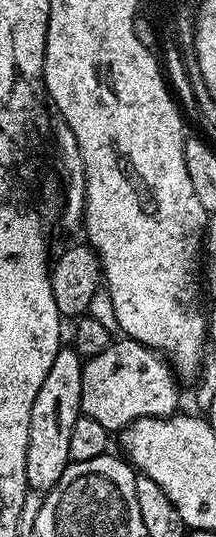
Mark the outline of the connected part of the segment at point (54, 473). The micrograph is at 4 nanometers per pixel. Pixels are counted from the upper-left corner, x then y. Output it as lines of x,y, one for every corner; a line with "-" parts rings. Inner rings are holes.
60,348
59,354
63,357
63,375
75,373
75,379
51,381
51,374
45,375
45,383
41,383
41,391
37,391
37,399
33,399
33,411
29,415
29,447
25,451
25,479
26,488
38,495
46,495
61,479
67,460
69,445
69,431
73,431
73,423
80,417
79,400
81,399
81,375
83,361
74,348

